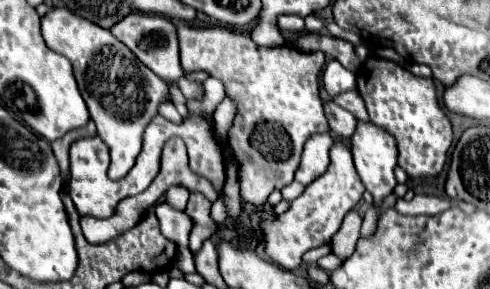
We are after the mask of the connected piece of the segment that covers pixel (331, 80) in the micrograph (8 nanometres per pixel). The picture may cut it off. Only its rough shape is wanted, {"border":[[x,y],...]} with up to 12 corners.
{"border":[[336,59],[324,69],[331,99],[357,87],[357,75]]}

